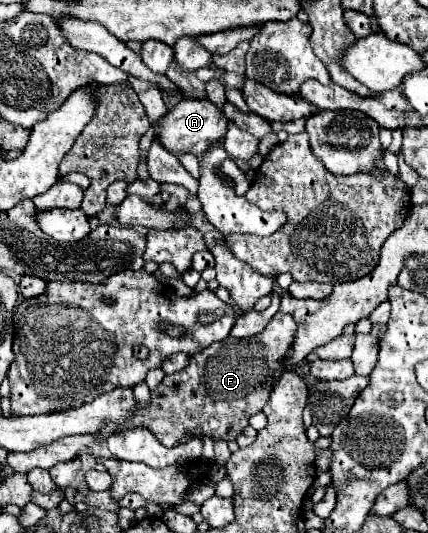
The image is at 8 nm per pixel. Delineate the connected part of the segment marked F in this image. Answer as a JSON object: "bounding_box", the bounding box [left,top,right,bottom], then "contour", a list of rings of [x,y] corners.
{"bounding_box":[119,311,297,447],"contour":[[[279,311],[269,321],[265,331],[261,331],[255,337],[249,337],[249,339],[227,337],[223,343],[213,343],[213,345],[201,349],[199,353],[195,353],[191,357],[191,361],[185,369],[181,369],[179,373],[167,375],[165,381],[155,391],[151,391],[151,403],[147,407],[137,405],[135,415],[129,421],[123,421],[119,425],[119,429],[131,429],[137,425],[145,425],[167,447],[179,445],[185,437],[193,437],[193,439],[209,437],[211,441],[219,441],[219,439],[235,441],[237,435],[249,425],[247,419],[253,413],[261,411],[263,405],[267,403],[269,393],[273,389],[273,373],[271,371],[277,367],[281,357],[289,351],[295,329],[297,329],[297,325],[295,325],[293,317]]]}

